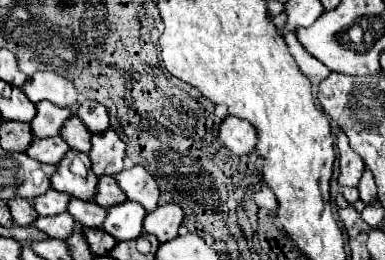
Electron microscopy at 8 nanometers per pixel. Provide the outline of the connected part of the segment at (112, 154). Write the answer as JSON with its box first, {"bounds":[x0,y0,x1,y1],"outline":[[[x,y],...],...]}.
{"bounds":[89,130,125,176],"outline":[[[107,130],[103,134],[93,134],[91,136],[91,150],[89,150],[89,160],[91,160],[91,170],[95,176],[105,176],[111,174],[115,176],[117,172],[123,170],[123,158],[125,158],[125,144],[117,136],[115,130]]]}

